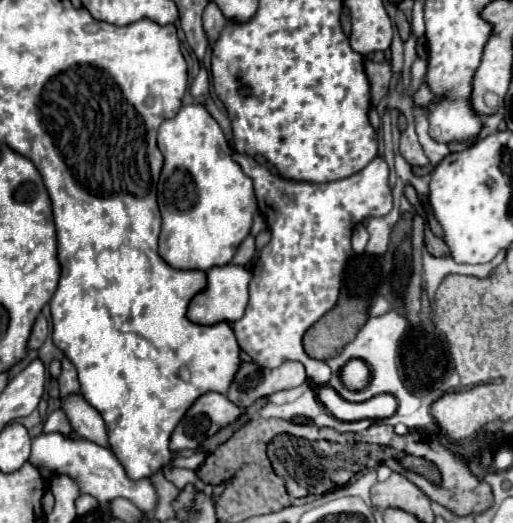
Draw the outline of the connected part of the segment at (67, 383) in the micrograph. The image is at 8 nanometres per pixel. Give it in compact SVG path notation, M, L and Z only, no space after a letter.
M68 359L62 361L62 375L60 375L58 385L60 385L60 397L62 399L64 399L64 395L72 395L72 391L80 391L76 369Z

